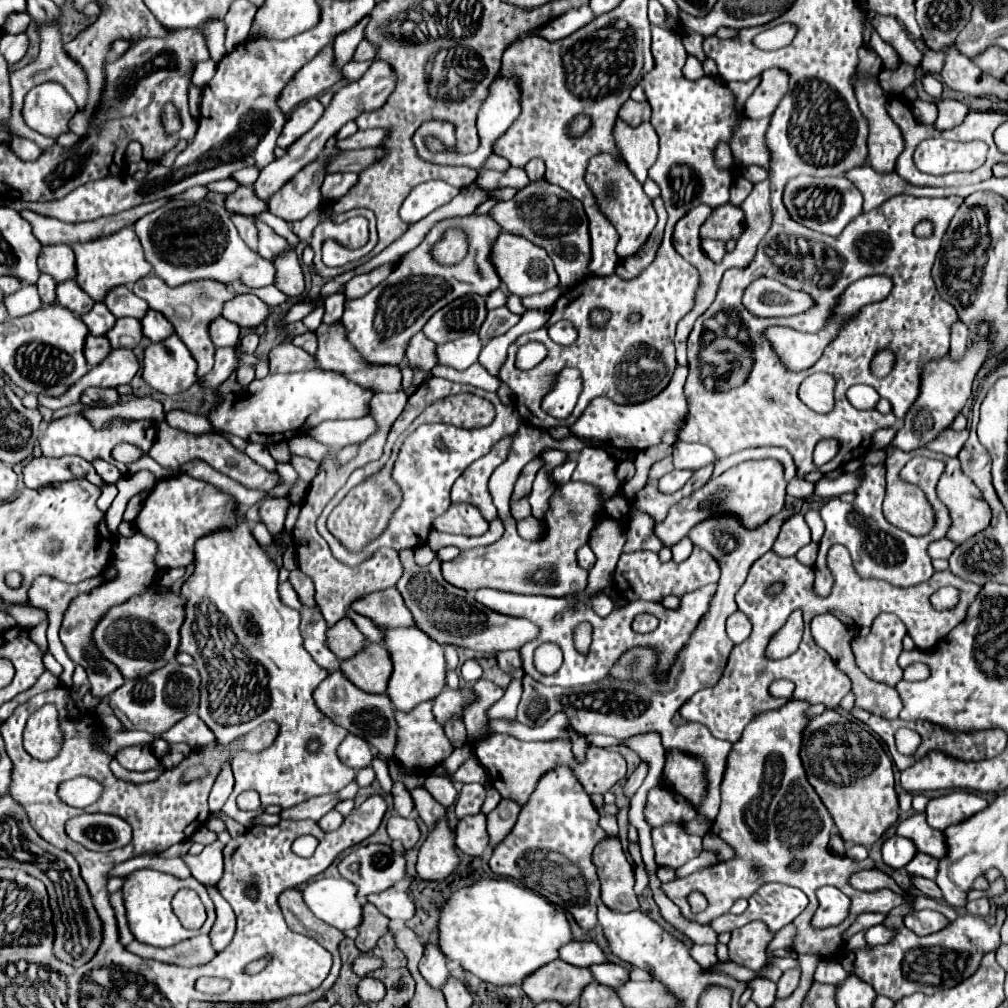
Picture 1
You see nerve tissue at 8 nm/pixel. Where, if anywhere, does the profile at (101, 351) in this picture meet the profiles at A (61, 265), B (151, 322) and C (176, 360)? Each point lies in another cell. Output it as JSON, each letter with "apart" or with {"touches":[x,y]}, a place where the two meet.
{"A":"apart","B":"apart","C":"apart"}

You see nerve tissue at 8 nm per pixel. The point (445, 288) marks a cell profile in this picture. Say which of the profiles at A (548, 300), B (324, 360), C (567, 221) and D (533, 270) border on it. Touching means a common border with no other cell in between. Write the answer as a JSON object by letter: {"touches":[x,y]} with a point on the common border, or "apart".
{"A":"apart","B":{"touches":[359,352]},"C":{"touches":[495,220]},"D":{"touches":[491,260]}}

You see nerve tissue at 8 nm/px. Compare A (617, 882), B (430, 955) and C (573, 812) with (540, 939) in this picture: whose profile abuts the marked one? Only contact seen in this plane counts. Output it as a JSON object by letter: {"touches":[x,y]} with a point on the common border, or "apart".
{"A":"apart","B":{"touches":[441,951]},"C":{"touches":[534,892]}}

